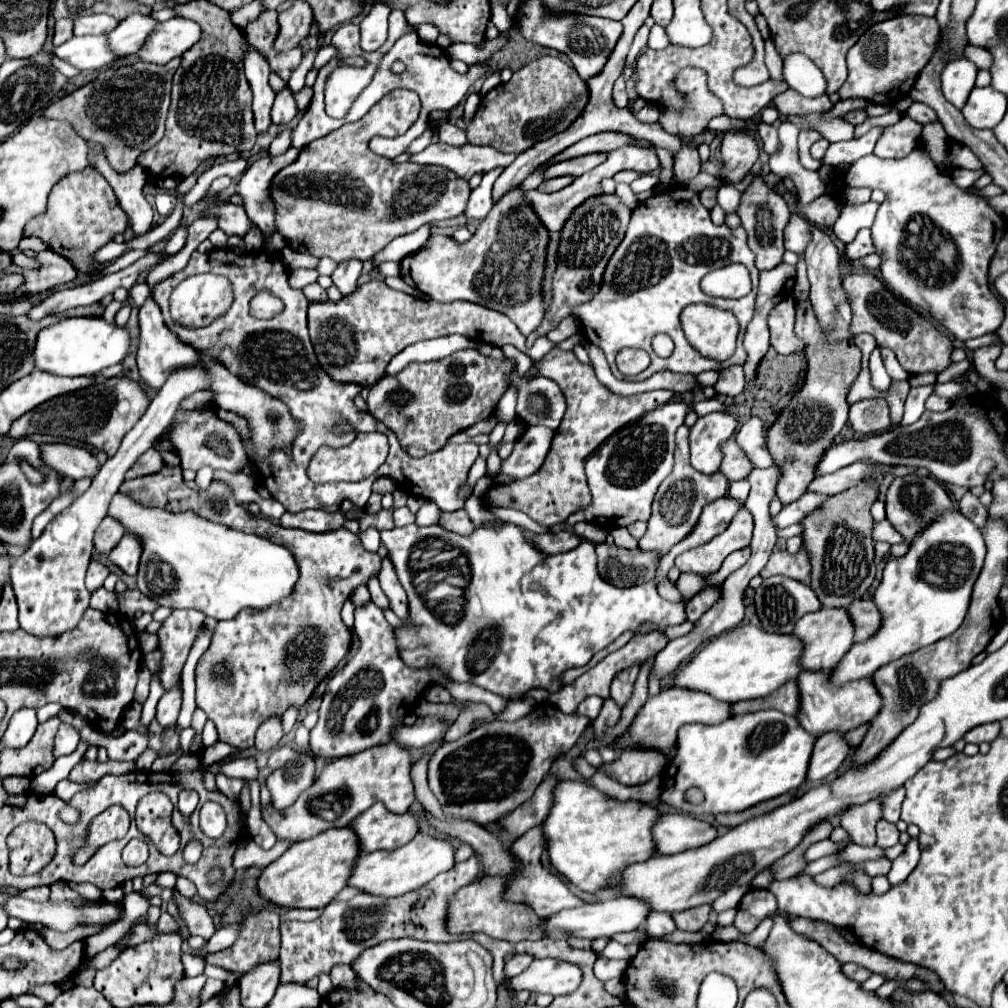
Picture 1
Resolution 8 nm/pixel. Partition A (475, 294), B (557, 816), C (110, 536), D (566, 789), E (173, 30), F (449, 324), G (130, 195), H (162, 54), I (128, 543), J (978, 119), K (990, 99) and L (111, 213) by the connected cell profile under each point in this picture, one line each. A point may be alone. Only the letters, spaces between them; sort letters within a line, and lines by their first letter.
A
B D
C
E H
F
G
I
J K
L

